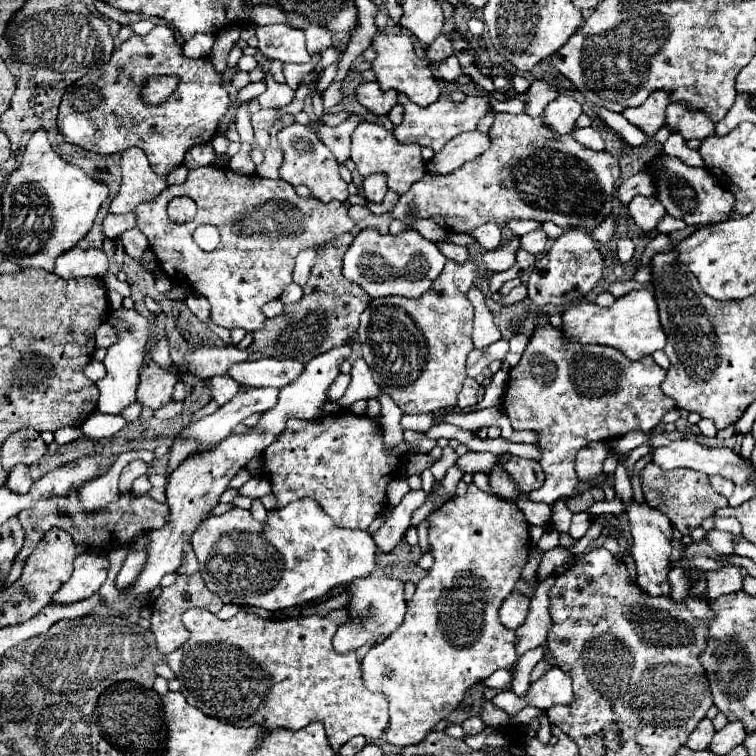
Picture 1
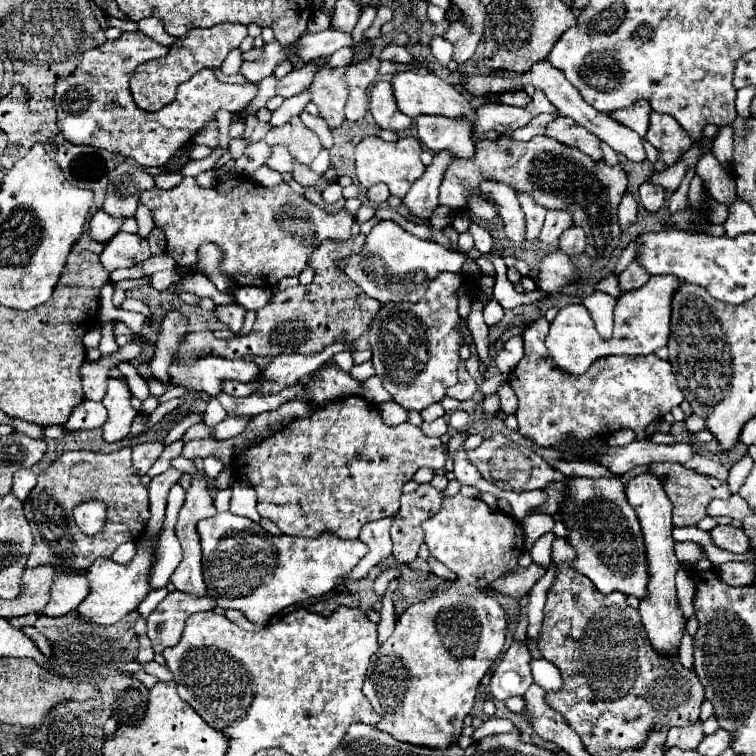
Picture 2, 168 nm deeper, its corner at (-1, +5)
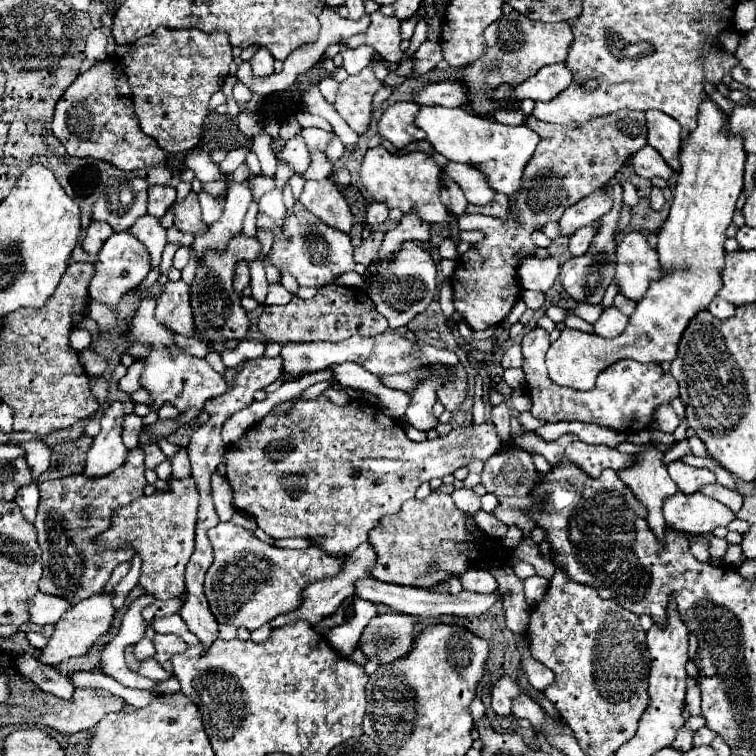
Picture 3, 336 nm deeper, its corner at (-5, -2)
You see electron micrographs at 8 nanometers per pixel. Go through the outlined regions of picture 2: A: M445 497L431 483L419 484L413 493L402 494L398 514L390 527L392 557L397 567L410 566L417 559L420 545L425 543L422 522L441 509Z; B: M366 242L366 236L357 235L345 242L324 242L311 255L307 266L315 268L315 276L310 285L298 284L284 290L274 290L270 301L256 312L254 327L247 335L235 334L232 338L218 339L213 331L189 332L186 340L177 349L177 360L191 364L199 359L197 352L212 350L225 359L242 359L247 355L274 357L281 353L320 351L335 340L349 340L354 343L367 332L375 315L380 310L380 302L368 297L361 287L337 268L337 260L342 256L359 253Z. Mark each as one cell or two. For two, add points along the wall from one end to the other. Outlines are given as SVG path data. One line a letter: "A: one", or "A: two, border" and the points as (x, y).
A: one
B: one

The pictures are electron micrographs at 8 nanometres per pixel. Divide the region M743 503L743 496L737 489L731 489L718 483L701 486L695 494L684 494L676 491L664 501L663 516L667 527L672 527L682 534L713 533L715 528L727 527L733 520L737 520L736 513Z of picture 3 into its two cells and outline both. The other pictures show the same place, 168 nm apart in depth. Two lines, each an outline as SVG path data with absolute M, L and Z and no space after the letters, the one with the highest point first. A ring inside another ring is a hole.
M715 483L701 486L701 489L697 492L701 492L706 496L715 498L715 500L718 500L722 502L722 504L728 506L732 512L738 513L738 510L742 507L743 496L737 492L737 489L731 489Z
M676 491L664 501L663 516L667 527L696 537L737 520L736 513L728 506L701 492L689 495Z

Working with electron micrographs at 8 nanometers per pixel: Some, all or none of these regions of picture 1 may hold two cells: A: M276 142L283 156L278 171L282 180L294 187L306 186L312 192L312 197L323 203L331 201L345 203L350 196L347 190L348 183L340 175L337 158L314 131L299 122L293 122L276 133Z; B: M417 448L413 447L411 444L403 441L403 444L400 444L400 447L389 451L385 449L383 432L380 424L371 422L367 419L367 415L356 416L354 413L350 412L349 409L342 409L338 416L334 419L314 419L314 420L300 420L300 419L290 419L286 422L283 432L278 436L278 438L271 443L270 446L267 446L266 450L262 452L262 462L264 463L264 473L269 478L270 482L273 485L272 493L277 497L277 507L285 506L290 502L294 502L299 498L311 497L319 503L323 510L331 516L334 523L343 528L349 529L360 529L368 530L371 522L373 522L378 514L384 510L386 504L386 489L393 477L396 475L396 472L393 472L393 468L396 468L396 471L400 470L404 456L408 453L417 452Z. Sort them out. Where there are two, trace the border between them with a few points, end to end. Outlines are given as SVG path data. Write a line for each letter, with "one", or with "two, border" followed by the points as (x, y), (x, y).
A: one
B: one

